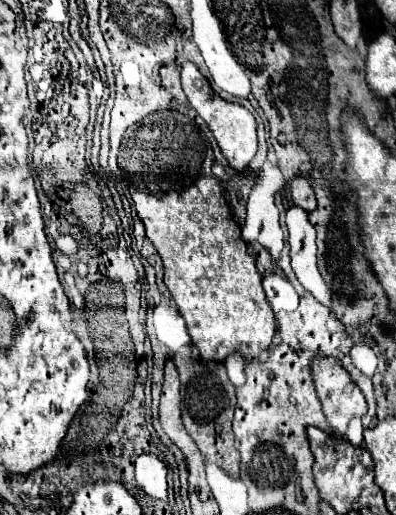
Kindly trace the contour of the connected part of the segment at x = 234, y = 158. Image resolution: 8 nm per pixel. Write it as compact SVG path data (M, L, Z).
M192 62L182 64L182 88L184 88L184 94L188 96L188 102L192 104L192 108L208 124L208 128L214 134L230 168L234 168L236 172L246 172L250 160L254 158L254 154L258 150L258 146L256 146L256 120L254 120L252 112L248 112L244 106L230 104L230 102L222 100L220 96L216 96L210 88L208 80L200 74L200 70Z

